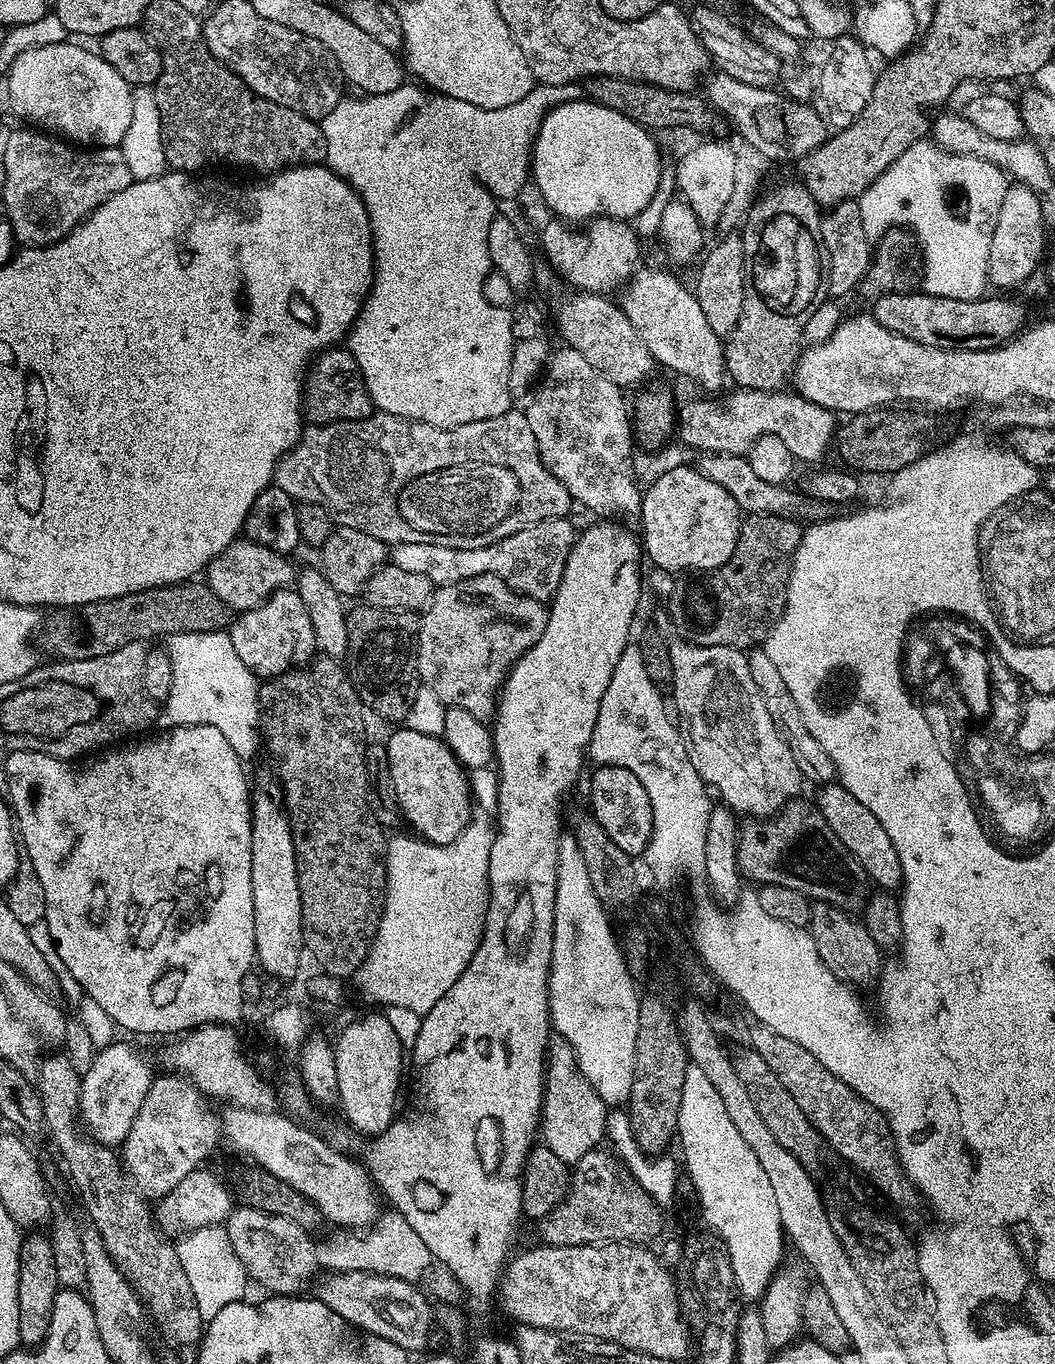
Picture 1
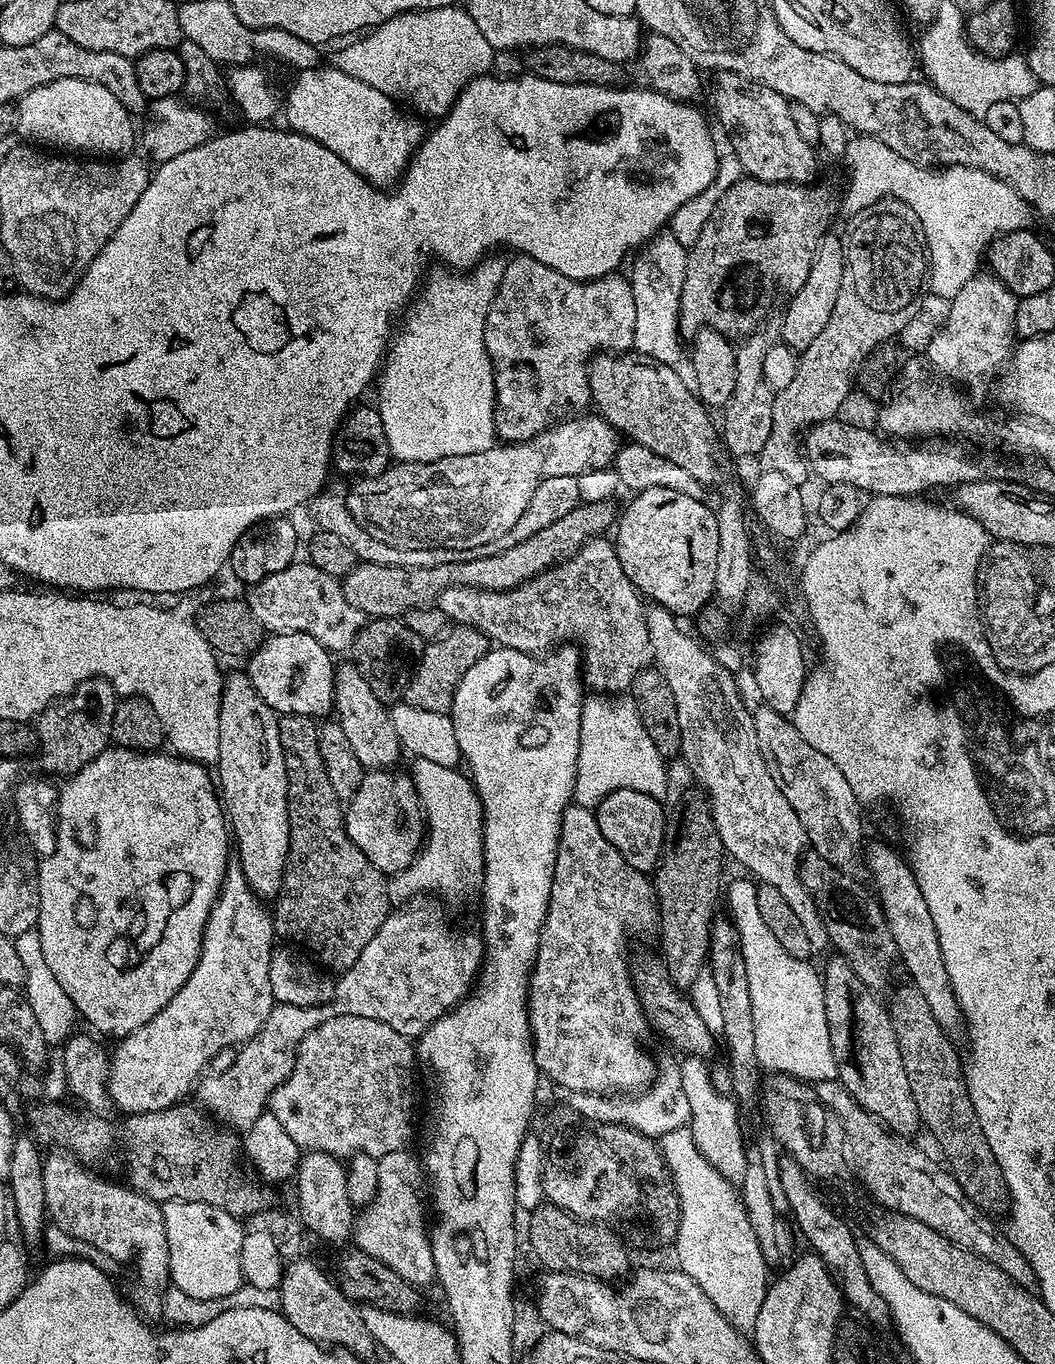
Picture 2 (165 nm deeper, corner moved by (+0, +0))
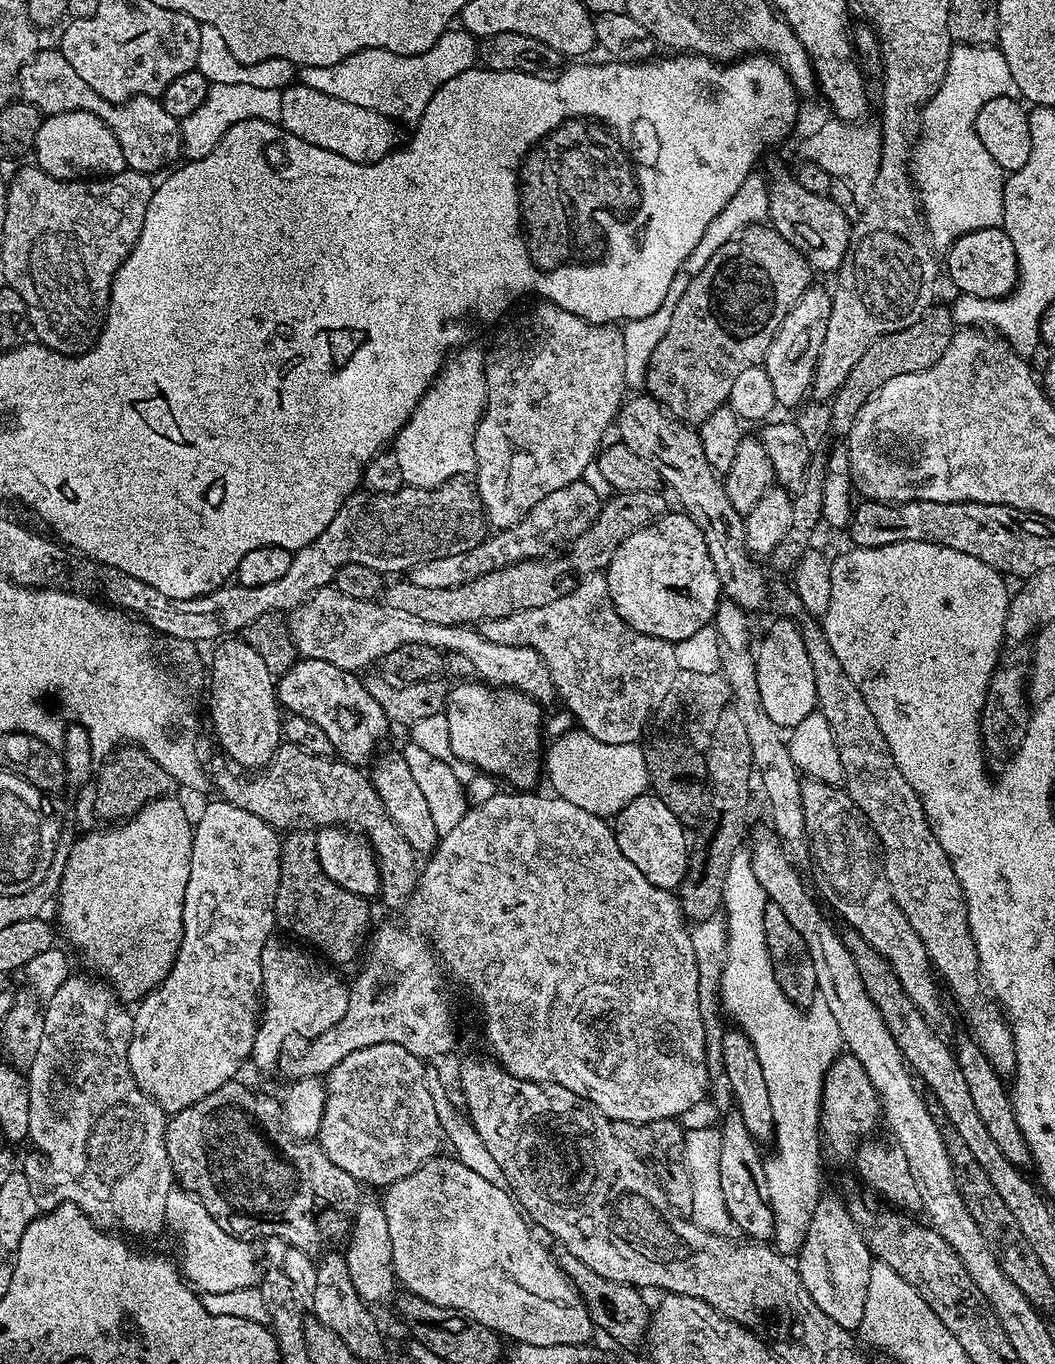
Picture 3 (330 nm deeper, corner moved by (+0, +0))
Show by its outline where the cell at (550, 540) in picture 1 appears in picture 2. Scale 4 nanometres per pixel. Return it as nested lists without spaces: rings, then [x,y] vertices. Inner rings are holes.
[[[608,538],[587,540],[570,559],[547,568],[542,574],[511,588],[509,592],[487,592],[470,586],[450,586],[442,590],[434,604],[442,610],[445,621],[456,626],[476,628],[493,645],[502,648],[544,654],[557,646],[578,642],[582,653],[582,679],[596,694],[627,693],[637,674],[653,663],[650,630],[646,628],[645,601],[630,578],[626,578],[626,570],[622,570],[622,562],[618,562],[616,545]]]

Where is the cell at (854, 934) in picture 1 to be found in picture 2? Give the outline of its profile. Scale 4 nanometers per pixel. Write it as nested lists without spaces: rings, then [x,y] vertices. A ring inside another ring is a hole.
[[[833,955],[833,960],[825,968],[822,968],[822,979],[825,989],[849,988],[852,991],[852,1040],[856,1043],[856,1068],[860,1071],[860,1080],[849,1083],[849,1094],[872,1116],[877,1117],[881,1124],[897,1136],[912,1138],[916,1128],[921,1127],[918,1106],[914,1106],[914,1094],[910,1094],[910,1082],[906,1078],[906,1066],[902,1066],[902,1054],[898,1050],[898,1038],[894,1034],[894,1022],[889,1014],[885,1001],[880,1001],[875,991],[865,988],[864,983],[854,974],[854,970],[848,965],[843,956]]]

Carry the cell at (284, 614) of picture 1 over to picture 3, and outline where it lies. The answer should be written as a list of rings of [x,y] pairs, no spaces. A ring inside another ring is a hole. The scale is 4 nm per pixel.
[[[297,659],[292,669],[279,677],[276,698],[281,709],[320,726],[332,743],[333,753],[347,764],[367,765],[377,751],[376,743],[390,729],[390,721],[382,706],[370,698],[364,680],[357,673],[330,666],[330,662]]]

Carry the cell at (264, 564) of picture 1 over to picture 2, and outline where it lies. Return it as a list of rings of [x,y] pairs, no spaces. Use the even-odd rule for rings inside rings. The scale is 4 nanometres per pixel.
[[[295,562],[276,574],[270,574],[247,589],[246,602],[262,622],[265,633],[301,632],[310,634],[328,649],[329,653],[347,653],[355,642],[355,636],[365,626],[366,617],[362,610],[354,610],[346,602],[343,583],[337,577],[318,570],[311,562]]]

